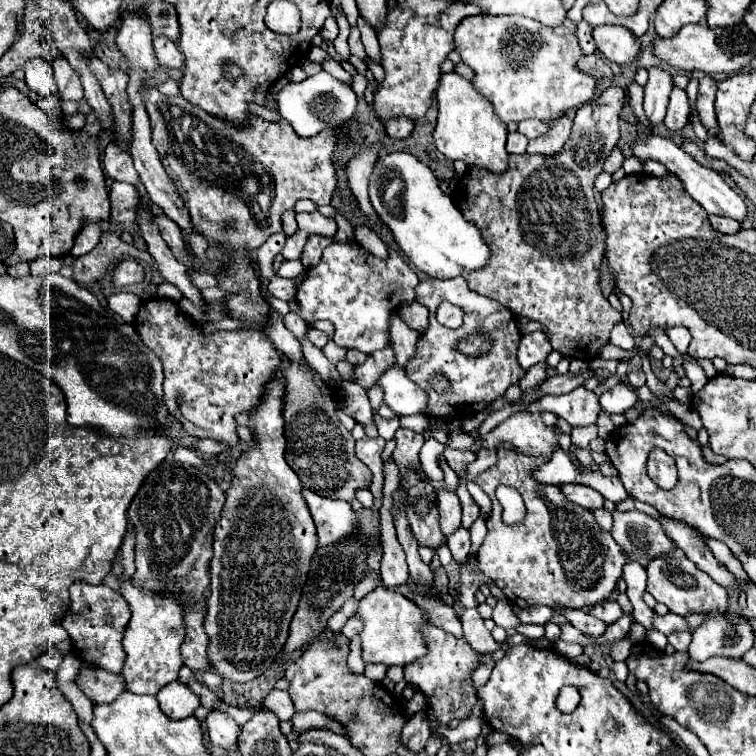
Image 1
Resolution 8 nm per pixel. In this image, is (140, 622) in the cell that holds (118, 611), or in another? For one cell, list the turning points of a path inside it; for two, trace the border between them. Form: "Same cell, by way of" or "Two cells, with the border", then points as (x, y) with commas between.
Two cells, with the border (121, 591), (132, 613), (122, 640), (127, 656), (121, 673)

